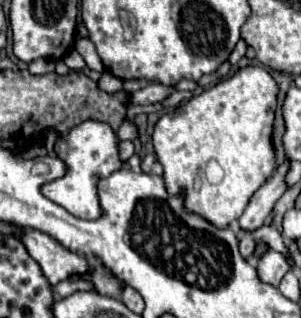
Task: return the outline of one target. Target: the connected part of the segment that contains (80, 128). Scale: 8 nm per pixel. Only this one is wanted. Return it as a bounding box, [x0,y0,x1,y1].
[42,119,124,219]

